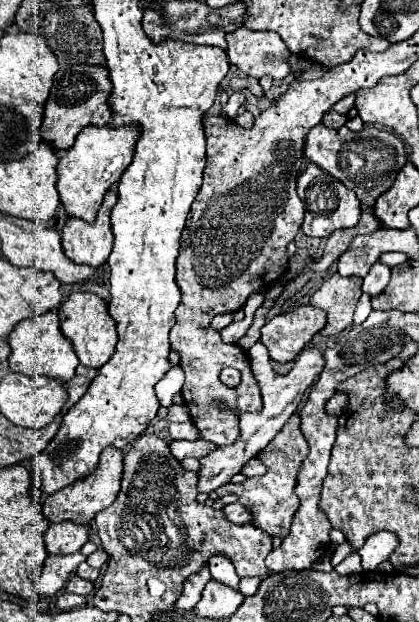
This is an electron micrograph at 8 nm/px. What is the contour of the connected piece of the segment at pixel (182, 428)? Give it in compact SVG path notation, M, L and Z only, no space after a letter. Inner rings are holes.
M191 421L171 423L169 425L169 435L171 435L171 439L189 439L189 441L199 439L199 431L195 431L195 425Z

